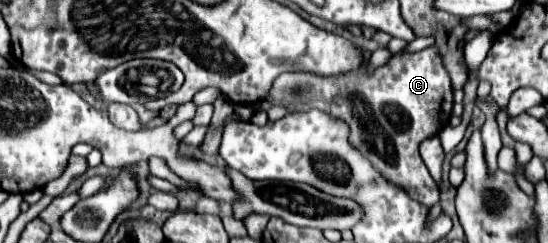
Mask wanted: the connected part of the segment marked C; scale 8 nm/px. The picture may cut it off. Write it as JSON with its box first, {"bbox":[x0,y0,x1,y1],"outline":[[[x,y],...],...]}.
{"bbox":[266,47,452,207],"outline":[[[436,47],[396,55],[370,77],[360,75],[358,69],[336,77],[284,73],[274,81],[266,101],[282,105],[292,113],[322,109],[340,117],[352,129],[350,143],[356,145],[388,181],[404,187],[412,199],[426,207],[432,207],[440,199],[440,189],[418,153],[418,145],[426,137],[438,135],[452,115],[450,77]]]}

